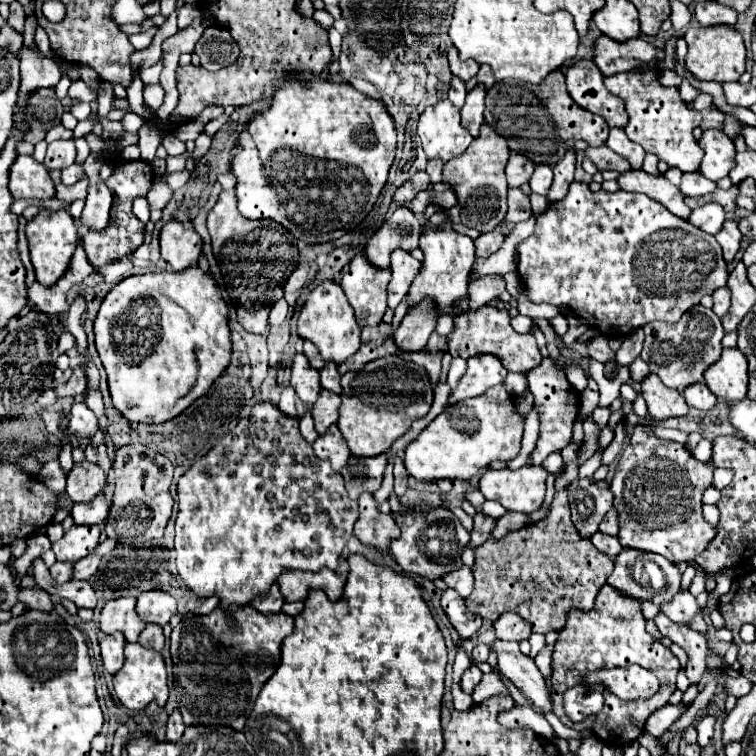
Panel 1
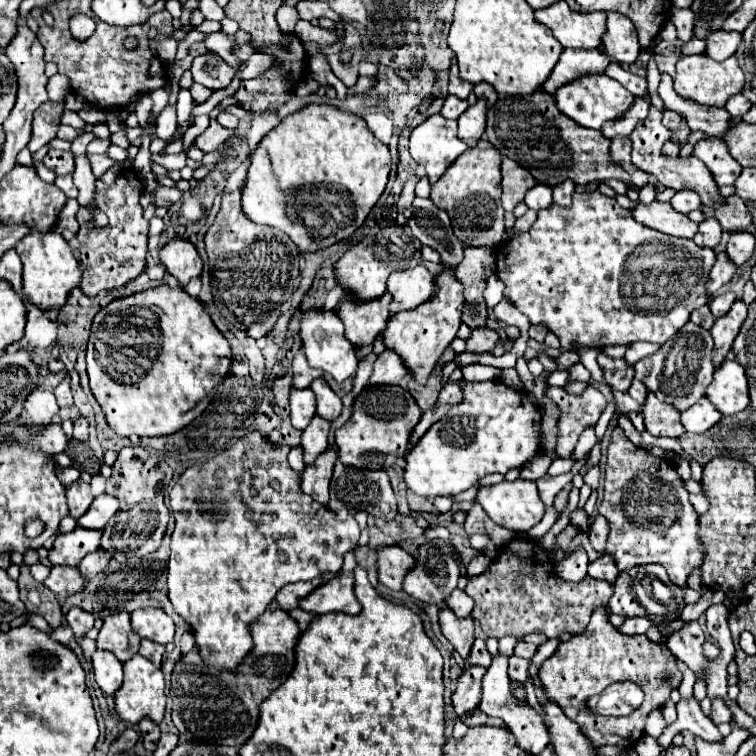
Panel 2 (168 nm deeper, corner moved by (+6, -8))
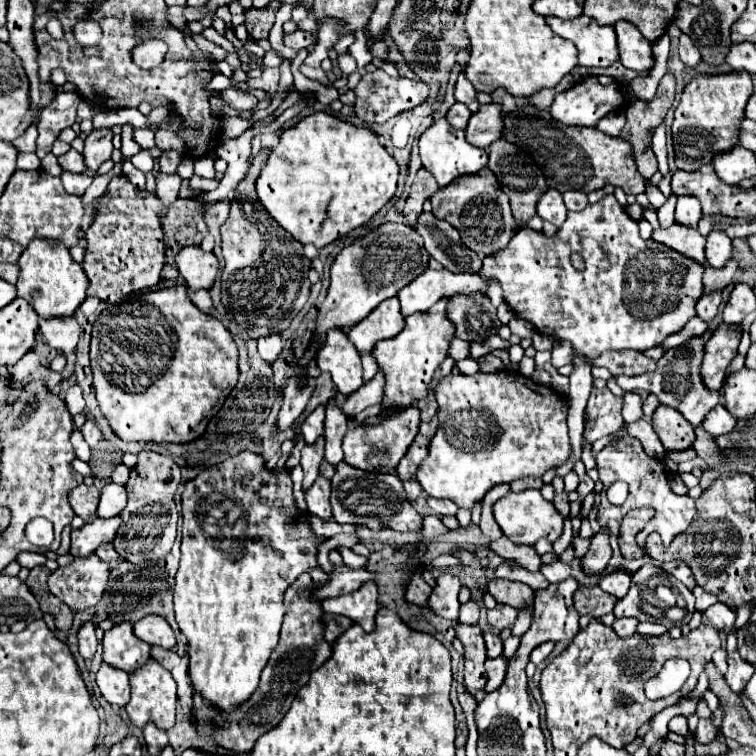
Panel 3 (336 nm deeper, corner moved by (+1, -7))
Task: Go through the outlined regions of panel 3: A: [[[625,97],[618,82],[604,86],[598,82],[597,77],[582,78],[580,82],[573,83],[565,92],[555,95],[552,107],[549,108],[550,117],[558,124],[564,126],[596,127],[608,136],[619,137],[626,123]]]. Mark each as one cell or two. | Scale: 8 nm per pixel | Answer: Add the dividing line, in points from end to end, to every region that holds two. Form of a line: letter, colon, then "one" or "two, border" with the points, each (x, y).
A: two, border (623, 109), (621, 108), (610, 115), (607, 114), (602, 117), (595, 124), (596, 126)

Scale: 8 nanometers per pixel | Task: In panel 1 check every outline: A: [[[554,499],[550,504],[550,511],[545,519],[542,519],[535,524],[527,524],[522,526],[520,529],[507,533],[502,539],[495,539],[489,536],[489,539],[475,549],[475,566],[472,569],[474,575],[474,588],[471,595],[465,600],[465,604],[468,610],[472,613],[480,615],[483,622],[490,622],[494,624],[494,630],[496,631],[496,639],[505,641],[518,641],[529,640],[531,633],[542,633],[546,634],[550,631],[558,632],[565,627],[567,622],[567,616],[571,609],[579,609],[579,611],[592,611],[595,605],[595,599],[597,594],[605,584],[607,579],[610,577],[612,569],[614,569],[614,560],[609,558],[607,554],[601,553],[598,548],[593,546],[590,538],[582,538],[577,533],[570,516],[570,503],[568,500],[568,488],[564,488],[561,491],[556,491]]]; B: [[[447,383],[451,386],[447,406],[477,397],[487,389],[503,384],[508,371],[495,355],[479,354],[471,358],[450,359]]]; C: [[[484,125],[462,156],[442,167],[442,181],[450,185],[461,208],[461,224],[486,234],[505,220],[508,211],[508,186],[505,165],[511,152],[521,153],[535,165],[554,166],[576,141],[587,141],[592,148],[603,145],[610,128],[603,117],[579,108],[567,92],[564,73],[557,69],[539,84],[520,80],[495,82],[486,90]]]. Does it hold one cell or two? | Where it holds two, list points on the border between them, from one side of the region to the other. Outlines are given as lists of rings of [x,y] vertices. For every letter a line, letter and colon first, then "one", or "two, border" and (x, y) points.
A: two, border (492, 622), (504, 612), (511, 611), (518, 614), (530, 626), (532, 631)
B: two, border (466, 358), (464, 372), (451, 387)
C: two, border (484, 122), (504, 138), (511, 151)

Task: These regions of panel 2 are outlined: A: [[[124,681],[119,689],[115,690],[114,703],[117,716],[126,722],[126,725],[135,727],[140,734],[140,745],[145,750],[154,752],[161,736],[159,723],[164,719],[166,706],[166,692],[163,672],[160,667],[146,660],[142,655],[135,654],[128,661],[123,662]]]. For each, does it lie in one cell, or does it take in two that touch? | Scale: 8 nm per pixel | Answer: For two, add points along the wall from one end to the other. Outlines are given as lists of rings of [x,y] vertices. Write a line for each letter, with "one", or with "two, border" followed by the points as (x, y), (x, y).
A: two, border (157, 724), (148, 716), (144, 716), (135, 726)

